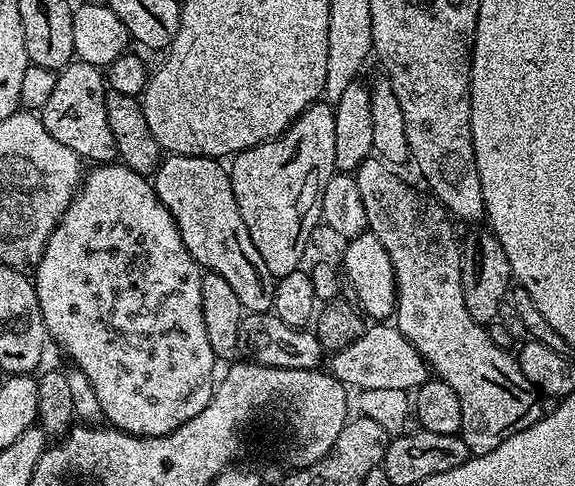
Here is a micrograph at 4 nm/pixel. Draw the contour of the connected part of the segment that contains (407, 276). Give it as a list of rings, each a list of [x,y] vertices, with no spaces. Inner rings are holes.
[[[369,157],[362,161],[354,174],[358,194],[362,196],[362,205],[366,205],[367,230],[376,235],[378,241],[382,241],[382,249],[390,253],[390,265],[396,278],[394,326],[404,334],[406,341],[410,341],[410,345],[414,345],[414,349],[418,349],[418,353],[434,372],[435,378],[450,385],[450,389],[458,393],[458,401],[462,401],[459,436],[466,441],[469,452],[472,455],[490,453],[490,449],[498,449],[498,445],[502,445],[506,437],[514,437],[514,433],[522,433],[540,420],[542,396],[520,372],[516,355],[509,348],[494,345],[494,341],[490,341],[488,336],[487,326],[470,317],[460,276],[462,247],[458,239],[456,243],[456,231],[452,228],[453,220],[448,210],[431,194],[411,187],[406,180],[399,179],[394,172],[387,169],[392,170],[379,158]]]

